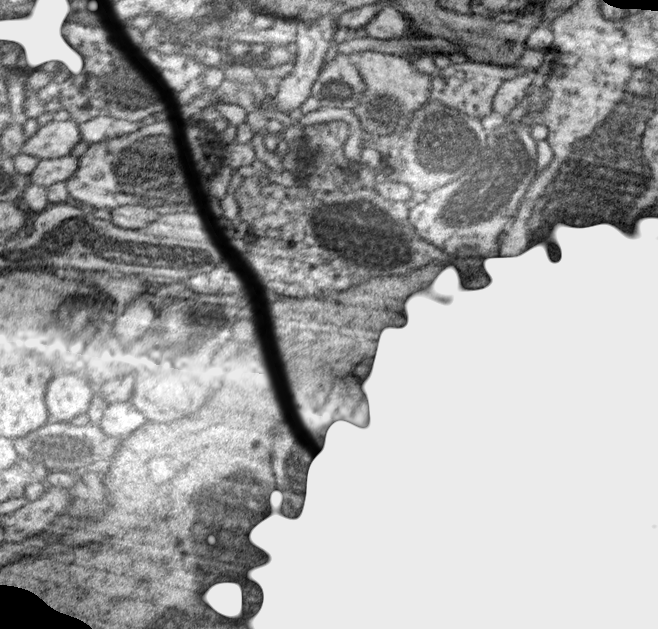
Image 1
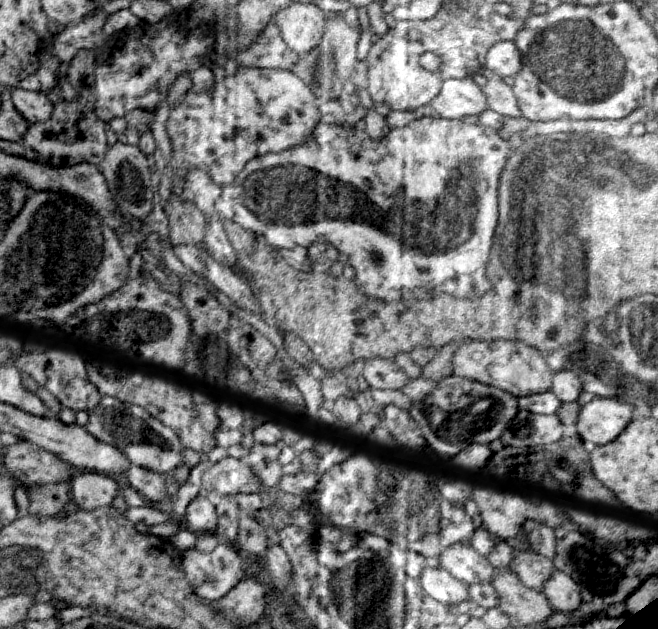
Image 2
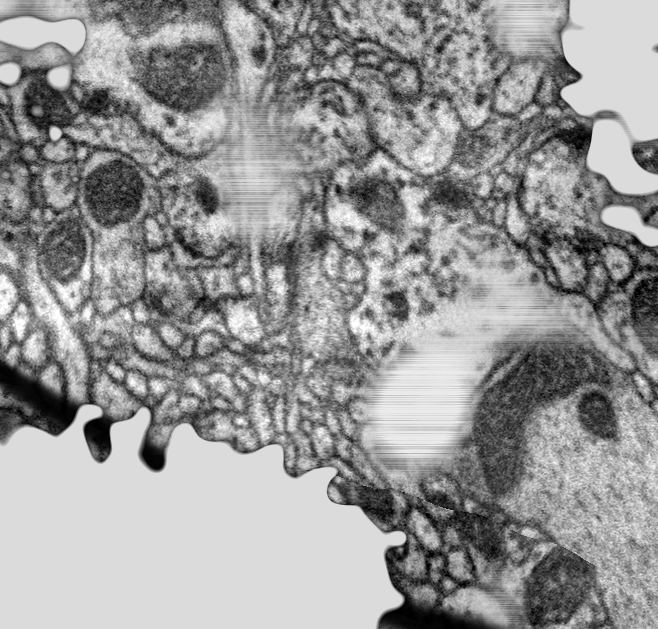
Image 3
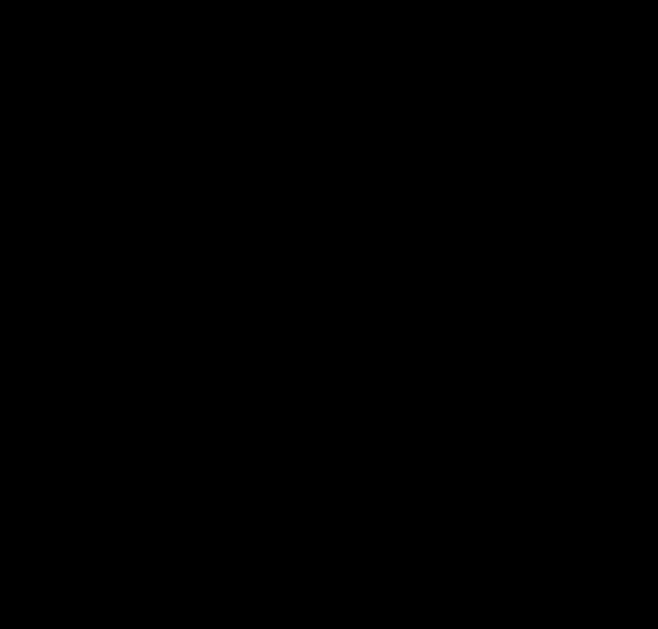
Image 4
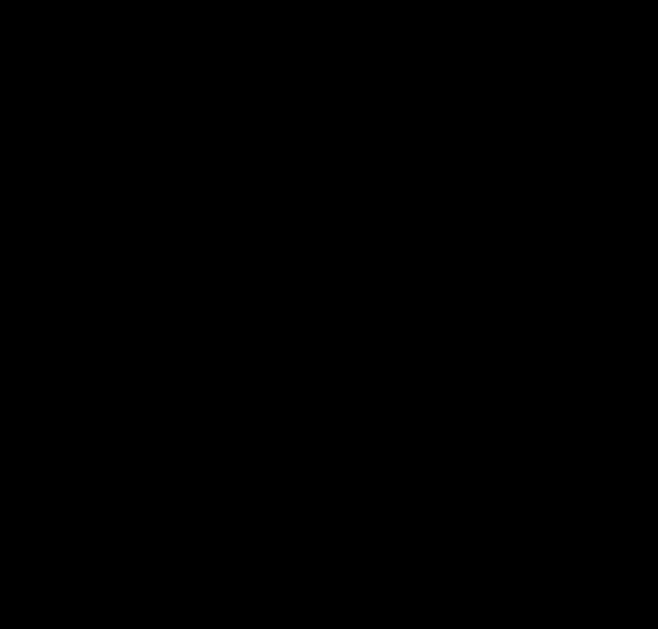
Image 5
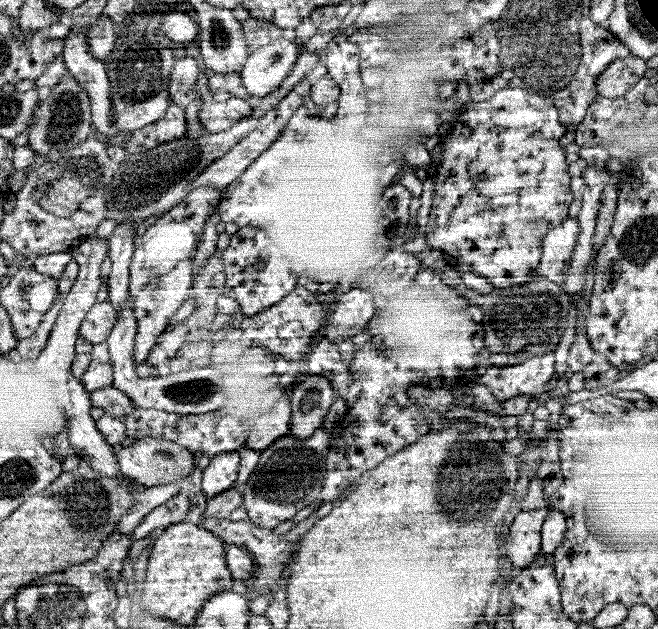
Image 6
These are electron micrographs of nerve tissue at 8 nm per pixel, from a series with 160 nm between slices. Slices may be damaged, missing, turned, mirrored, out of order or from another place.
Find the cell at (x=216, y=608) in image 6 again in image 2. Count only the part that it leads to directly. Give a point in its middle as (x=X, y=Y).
(x=601, y=421)

